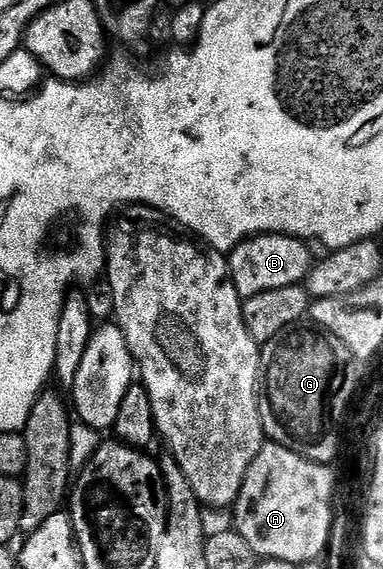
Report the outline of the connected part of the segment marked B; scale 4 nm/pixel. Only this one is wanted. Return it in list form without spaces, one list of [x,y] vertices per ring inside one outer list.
[[[251,235],[236,244],[230,252],[230,276],[243,301],[256,297],[256,293],[268,293],[268,289],[288,289],[305,284],[310,275],[310,268],[316,262],[316,255],[310,252],[311,244],[296,235]]]

